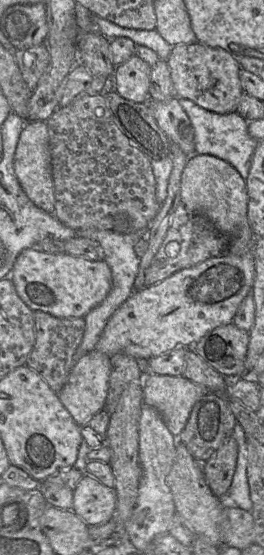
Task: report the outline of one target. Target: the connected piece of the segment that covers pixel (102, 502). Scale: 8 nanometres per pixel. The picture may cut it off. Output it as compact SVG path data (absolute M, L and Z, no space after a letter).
M84 474L73 489L71 510L89 526L104 523L115 517L116 489L104 485L90 474Z

